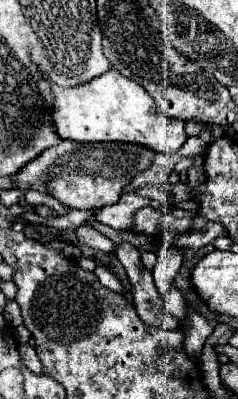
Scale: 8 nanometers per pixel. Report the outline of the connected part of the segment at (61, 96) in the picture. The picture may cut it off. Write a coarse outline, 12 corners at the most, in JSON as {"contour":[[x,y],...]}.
{"contour":[[109,69],[51,87],[61,139],[141,143],[175,153],[185,121],[165,117]]}

